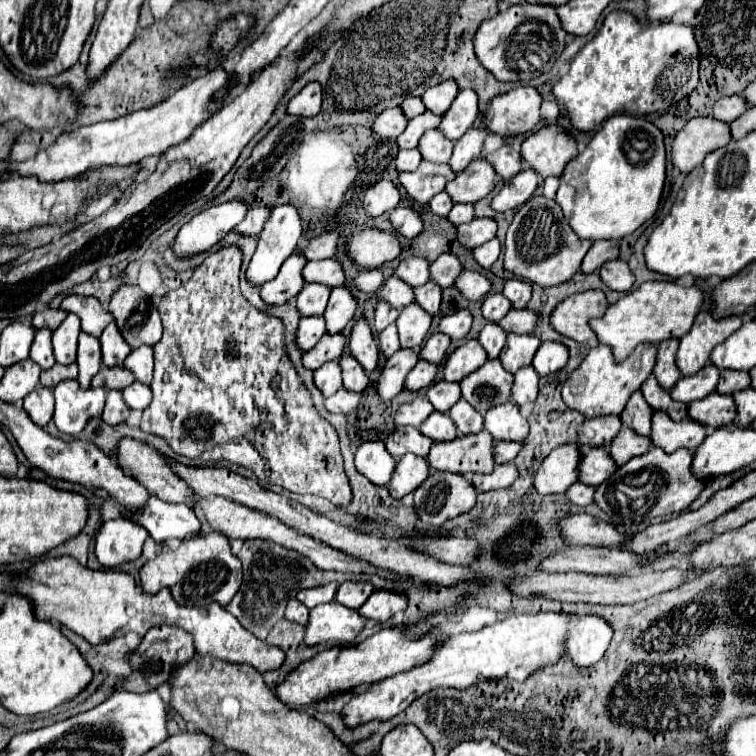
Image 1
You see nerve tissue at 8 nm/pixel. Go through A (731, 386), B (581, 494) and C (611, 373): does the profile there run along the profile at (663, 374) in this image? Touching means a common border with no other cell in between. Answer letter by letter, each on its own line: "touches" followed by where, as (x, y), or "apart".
A: apart
B: apart
C: touches (654, 359)

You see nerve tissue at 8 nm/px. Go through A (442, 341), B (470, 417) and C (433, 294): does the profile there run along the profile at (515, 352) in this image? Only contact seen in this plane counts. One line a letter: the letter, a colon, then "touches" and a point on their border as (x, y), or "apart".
A: apart
B: apart
C: apart

